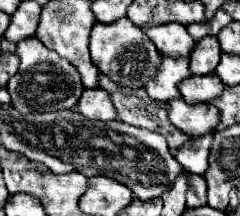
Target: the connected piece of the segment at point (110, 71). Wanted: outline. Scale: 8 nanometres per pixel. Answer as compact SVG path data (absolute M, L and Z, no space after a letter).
M122 17L110 25L96 23L90 33L90 55L100 73L108 75L112 81L128 87L144 87L150 77L154 77L160 65L160 53L146 33L136 27L128 17Z

